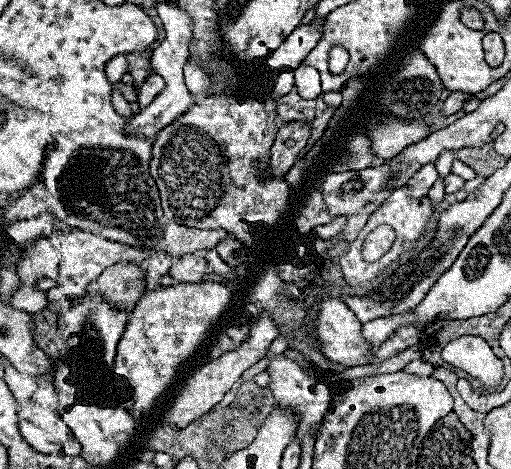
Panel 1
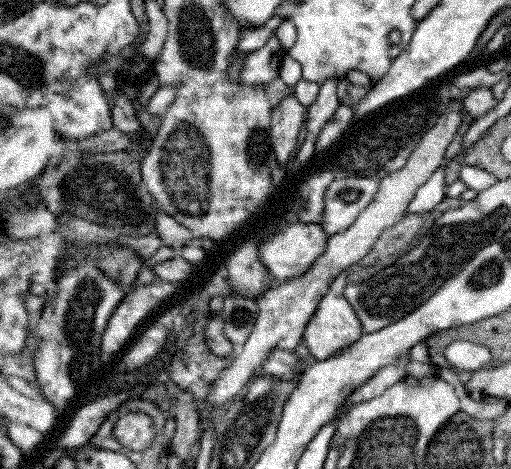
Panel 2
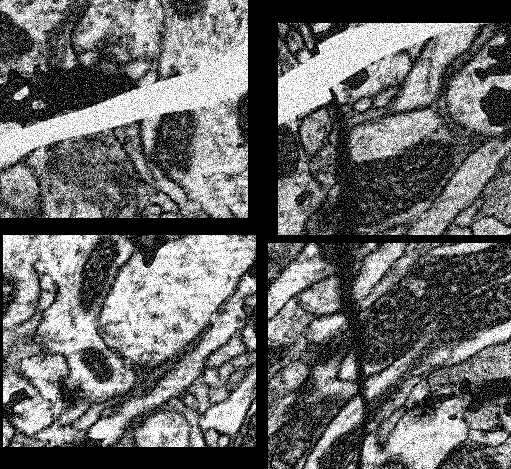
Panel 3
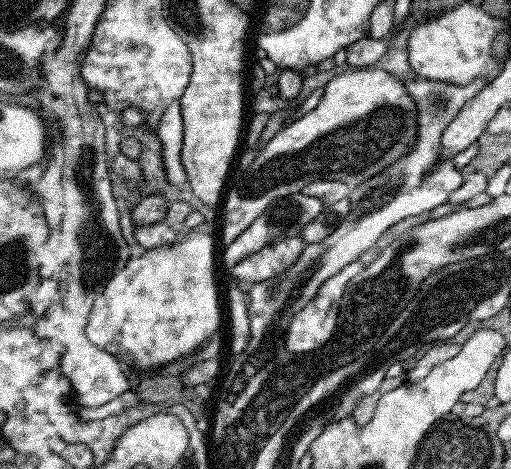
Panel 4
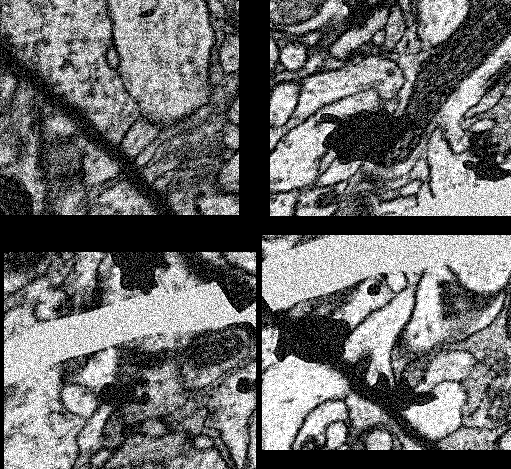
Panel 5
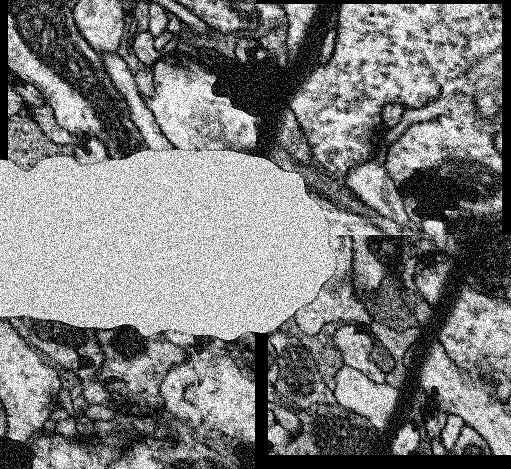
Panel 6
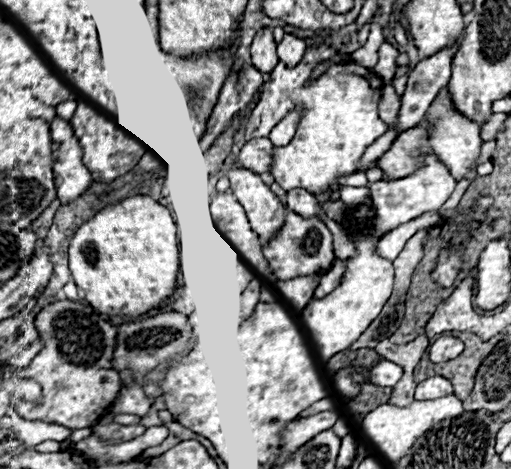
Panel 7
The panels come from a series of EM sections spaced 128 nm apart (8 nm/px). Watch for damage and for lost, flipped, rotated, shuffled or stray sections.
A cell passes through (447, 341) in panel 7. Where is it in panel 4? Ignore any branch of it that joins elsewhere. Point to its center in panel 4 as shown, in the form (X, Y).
(441, 354)

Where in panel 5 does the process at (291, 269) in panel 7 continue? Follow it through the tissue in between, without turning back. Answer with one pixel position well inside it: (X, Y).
(317, 205)

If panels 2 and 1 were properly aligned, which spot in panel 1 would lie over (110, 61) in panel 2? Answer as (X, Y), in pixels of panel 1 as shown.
(111, 59)

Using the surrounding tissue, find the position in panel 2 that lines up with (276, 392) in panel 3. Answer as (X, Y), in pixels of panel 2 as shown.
(241, 360)

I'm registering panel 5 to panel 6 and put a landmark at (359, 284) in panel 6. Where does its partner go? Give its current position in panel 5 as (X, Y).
(437, 307)

